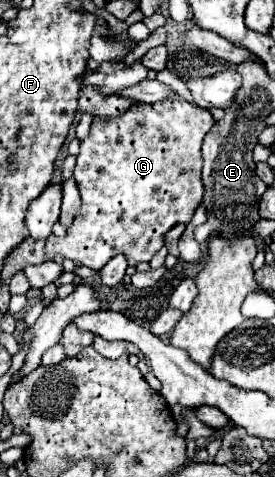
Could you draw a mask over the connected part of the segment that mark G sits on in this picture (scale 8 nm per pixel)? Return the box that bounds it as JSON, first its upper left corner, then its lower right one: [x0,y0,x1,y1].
[46,95,214,271]

